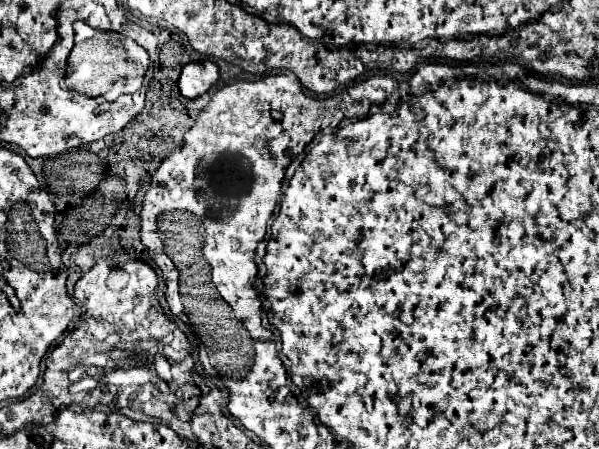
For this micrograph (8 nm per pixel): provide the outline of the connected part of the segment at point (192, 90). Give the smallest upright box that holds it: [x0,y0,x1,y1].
[178,60,220,98]

